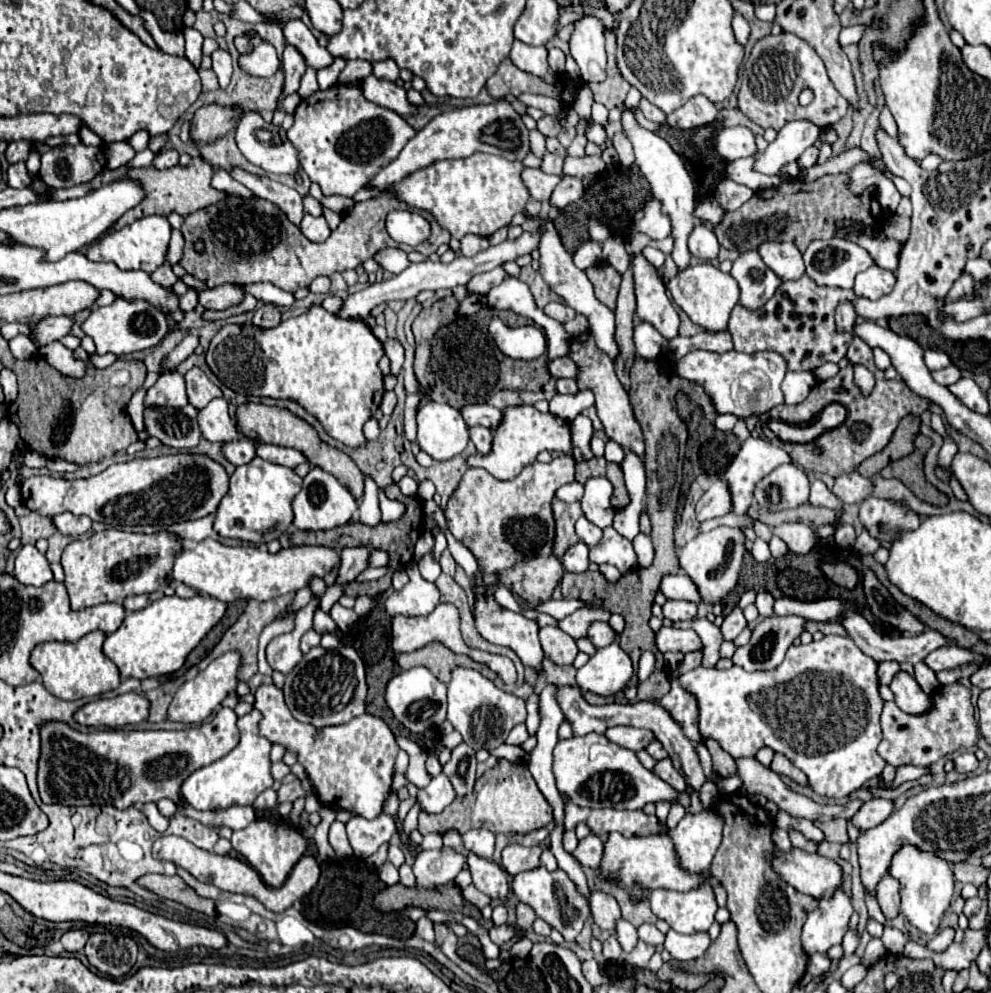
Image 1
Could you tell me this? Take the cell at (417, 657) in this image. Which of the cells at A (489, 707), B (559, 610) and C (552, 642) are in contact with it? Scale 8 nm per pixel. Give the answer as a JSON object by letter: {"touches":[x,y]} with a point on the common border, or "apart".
{"A":{"touches":[484,676]},"B":"apart","C":"apart"}

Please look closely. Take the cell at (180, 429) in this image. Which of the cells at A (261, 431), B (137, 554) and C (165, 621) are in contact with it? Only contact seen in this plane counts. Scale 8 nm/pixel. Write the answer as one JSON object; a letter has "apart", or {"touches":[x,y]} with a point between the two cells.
{"A":"apart","B":"apart","C":"apart"}

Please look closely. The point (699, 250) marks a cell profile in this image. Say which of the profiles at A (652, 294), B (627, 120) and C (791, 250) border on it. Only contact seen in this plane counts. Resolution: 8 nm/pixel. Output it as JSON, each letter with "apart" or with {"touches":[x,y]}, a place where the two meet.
{"A":"apart","B":{"touches":[687,241]},"C":"apart"}

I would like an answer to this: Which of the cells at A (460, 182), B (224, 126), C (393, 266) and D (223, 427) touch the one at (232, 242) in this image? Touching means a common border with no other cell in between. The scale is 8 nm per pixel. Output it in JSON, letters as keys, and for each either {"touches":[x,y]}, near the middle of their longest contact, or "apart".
{"A":{"touches":[410,206]},"B":"apart","C":{"touches":[381,249]},"D":"apart"}

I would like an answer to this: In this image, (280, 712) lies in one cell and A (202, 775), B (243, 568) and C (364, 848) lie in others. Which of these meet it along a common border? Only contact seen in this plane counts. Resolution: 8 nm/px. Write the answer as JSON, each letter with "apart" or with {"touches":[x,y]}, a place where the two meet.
{"A":{"touches":[259,726]},"B":"apart","C":{"touches":[369,819]}}

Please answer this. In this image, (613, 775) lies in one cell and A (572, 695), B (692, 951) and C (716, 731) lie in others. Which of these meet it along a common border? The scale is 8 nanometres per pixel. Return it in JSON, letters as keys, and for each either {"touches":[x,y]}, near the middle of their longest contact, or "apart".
{"A":{"touches":[587,733]},"B":"apart","C":"apart"}

